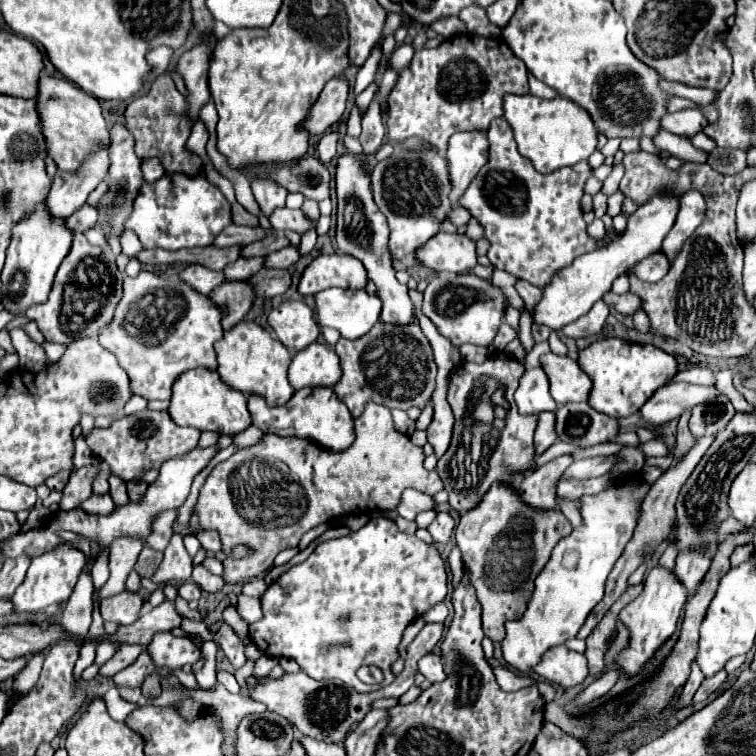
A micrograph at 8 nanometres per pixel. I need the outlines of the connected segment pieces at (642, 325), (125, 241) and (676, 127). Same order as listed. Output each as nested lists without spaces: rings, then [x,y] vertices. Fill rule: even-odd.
[[[636,310],[632,314],[632,322],[634,322],[634,328],[638,332],[650,332],[650,328],[648,328],[648,316],[646,316],[644,310]]]
[[[124,230],[120,234],[120,246],[122,246],[122,254],[126,254],[126,256],[134,256],[136,252],[142,250],[140,240],[136,240],[136,234],[128,232],[128,230]]]
[[[686,108],[680,112],[666,113],[662,120],[664,130],[684,138],[692,138],[694,134],[702,132],[706,126],[708,126],[708,120],[704,118],[700,108]]]

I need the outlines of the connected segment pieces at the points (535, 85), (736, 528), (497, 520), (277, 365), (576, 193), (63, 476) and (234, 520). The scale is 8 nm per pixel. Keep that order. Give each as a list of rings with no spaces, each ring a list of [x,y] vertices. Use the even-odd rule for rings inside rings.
[[[532,74],[528,76],[528,80],[530,80],[530,94],[534,94],[534,96],[538,96],[538,98],[552,98],[552,92],[548,90],[548,86],[546,84],[542,84],[538,78],[534,78]]]
[[[729,516],[718,527],[717,533],[721,539],[724,539],[727,537],[727,535],[736,534],[736,532],[741,532],[746,530],[748,530],[748,528],[743,527],[734,517]]]
[[[494,482],[480,504],[462,514],[454,534],[462,550],[464,568],[476,588],[482,606],[482,630],[492,642],[504,638],[504,622],[518,618],[532,594],[534,576],[550,560],[554,546],[572,532],[572,524],[560,510],[534,510],[520,500],[510,484]]]
[[[240,322],[224,334],[220,344],[216,344],[218,356],[218,374],[224,384],[242,392],[244,396],[262,396],[268,406],[284,406],[294,388],[288,382],[288,366],[292,356],[284,344],[280,344],[266,328],[254,322]]]
[[[504,118],[492,122],[488,142],[490,160],[478,172],[476,180],[472,180],[460,206],[468,208],[470,214],[482,222],[484,236],[492,242],[488,258],[494,268],[506,270],[534,286],[548,286],[560,268],[572,264],[576,256],[598,248],[596,240],[586,234],[580,208],[582,188],[592,168],[582,160],[550,174],[536,172],[532,162],[518,152],[512,130]]]
[[[70,470],[68,472],[58,472],[54,478],[46,480],[46,486],[50,490],[62,490],[66,486],[66,482],[68,482],[68,476],[70,476]]]
[[[368,404],[368,408],[364,408],[364,416],[354,422],[356,440],[352,448],[344,452],[328,452],[326,448],[320,448],[320,444],[316,444],[314,440],[306,438],[280,438],[276,434],[264,434],[260,444],[238,450],[234,456],[220,462],[210,472],[200,490],[196,512],[202,528],[216,530],[220,534],[222,552],[226,554],[223,565],[223,578],[226,582],[237,584],[266,574],[272,568],[272,560],[280,550],[296,548],[302,534],[322,522],[348,514],[368,512],[374,508],[394,510],[406,488],[416,488],[428,494],[436,494],[444,488],[438,472],[428,472],[422,466],[426,458],[422,448],[414,446],[408,436],[400,434],[394,428],[392,414],[388,408],[380,404]],[[236,546],[248,546],[248,556],[235,559],[232,553]]]

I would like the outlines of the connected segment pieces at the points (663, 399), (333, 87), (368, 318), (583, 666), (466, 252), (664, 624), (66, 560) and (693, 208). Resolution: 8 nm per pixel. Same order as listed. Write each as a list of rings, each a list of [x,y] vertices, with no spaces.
[[[672,382],[654,392],[654,396],[642,406],[640,416],[644,424],[658,428],[678,418],[686,408],[692,408],[694,404],[710,400],[712,396],[718,394],[720,392],[716,388],[696,386],[688,382]]]
[[[340,76],[330,80],[320,92],[316,104],[310,108],[308,116],[302,120],[300,128],[304,128],[312,136],[324,134],[330,126],[334,126],[342,118],[346,110],[346,100],[348,100],[348,82]]]
[[[328,288],[314,296],[314,316],[316,322],[324,328],[336,328],[344,338],[356,340],[364,336],[380,318],[380,298],[366,294],[366,290],[342,290],[342,288]]]
[[[556,646],[544,654],[544,660],[534,668],[534,674],[562,688],[572,688],[586,680],[588,664],[584,654],[568,650],[566,646]]]
[[[438,232],[424,244],[424,248],[416,250],[416,258],[426,268],[432,268],[436,272],[470,272],[476,266],[476,242],[470,240],[466,234],[446,234]]]
[[[656,564],[646,572],[642,594],[620,612],[622,622],[630,630],[630,644],[622,650],[622,654],[616,660],[616,666],[624,674],[638,674],[642,670],[644,662],[656,652],[656,648],[660,648],[674,634],[680,610],[686,604],[686,596],[688,596],[688,592],[686,592],[684,584],[676,578],[674,570],[668,570],[660,564]]]
[[[64,544],[64,548],[56,548],[56,552],[48,552],[44,556],[38,556],[36,560],[32,560],[24,582],[20,584],[20,588],[16,590],[16,594],[12,598],[14,612],[38,614],[52,604],[66,602],[70,598],[70,594],[74,592],[74,586],[78,582],[78,576],[82,572],[84,564],[86,564],[86,556],[68,544]]]
[[[688,190],[680,198],[680,212],[676,218],[676,224],[672,232],[664,240],[662,252],[672,260],[676,252],[682,248],[684,240],[694,234],[694,230],[704,222],[706,218],[706,200],[698,190]]]

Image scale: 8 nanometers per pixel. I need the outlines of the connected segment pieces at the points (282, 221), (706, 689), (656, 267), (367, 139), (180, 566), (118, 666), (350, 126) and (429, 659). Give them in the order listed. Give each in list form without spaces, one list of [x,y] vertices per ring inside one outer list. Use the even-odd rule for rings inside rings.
[[[276,208],[270,216],[270,222],[272,222],[274,230],[278,230],[278,232],[294,230],[300,236],[314,228],[314,224],[300,210],[290,210],[290,208]]]
[[[720,670],[716,676],[712,676],[712,678],[706,678],[704,682],[702,682],[702,686],[698,688],[698,692],[696,692],[696,696],[694,696],[694,704],[696,702],[704,702],[712,692],[716,692],[720,686],[722,686],[722,682],[726,680],[726,670]]]
[[[658,252],[656,256],[650,256],[648,260],[644,260],[644,264],[636,264],[636,268],[632,268],[632,274],[648,282],[658,282],[660,278],[666,276],[668,268],[670,268],[668,258],[662,252]]]
[[[374,98],[366,110],[366,116],[362,118],[360,144],[362,144],[366,156],[374,154],[382,146],[384,134],[386,134],[386,128],[382,122],[382,106],[380,106],[380,100]]]
[[[174,534],[168,548],[164,550],[164,560],[158,568],[158,576],[180,580],[180,578],[188,578],[190,572],[192,572],[192,558],[188,556],[182,544],[182,536]]]
[[[136,644],[136,646],[120,646],[118,650],[116,650],[116,654],[100,668],[100,674],[102,676],[114,676],[116,672],[120,672],[122,668],[126,668],[126,666],[130,666],[138,656],[140,656],[140,652],[142,652],[144,648],[140,646],[140,644]]]
[[[356,104],[350,110],[348,122],[346,122],[346,134],[348,136],[354,136],[354,138],[358,138],[358,134],[360,134],[360,112],[358,112],[358,106]]]
[[[428,654],[428,656],[422,656],[420,662],[418,662],[418,670],[424,674],[426,680],[430,682],[442,682],[444,680],[444,670],[442,670],[442,662],[440,662],[440,656],[438,654]]]

